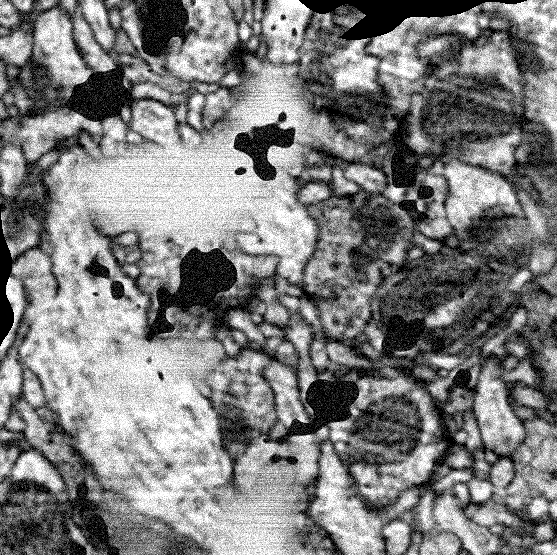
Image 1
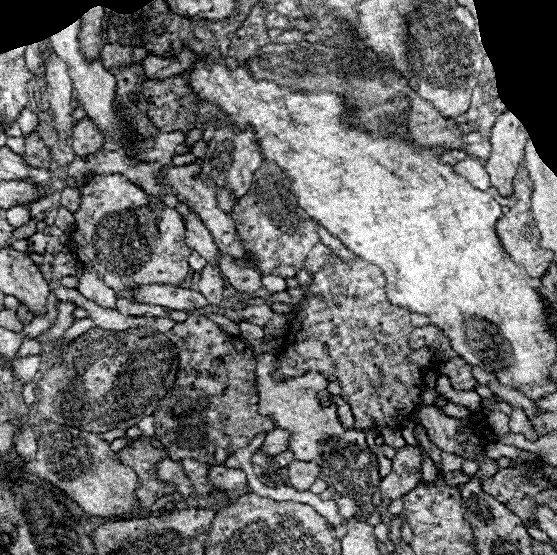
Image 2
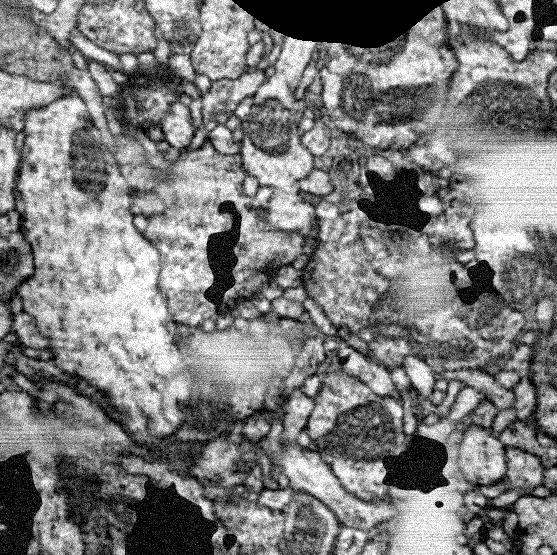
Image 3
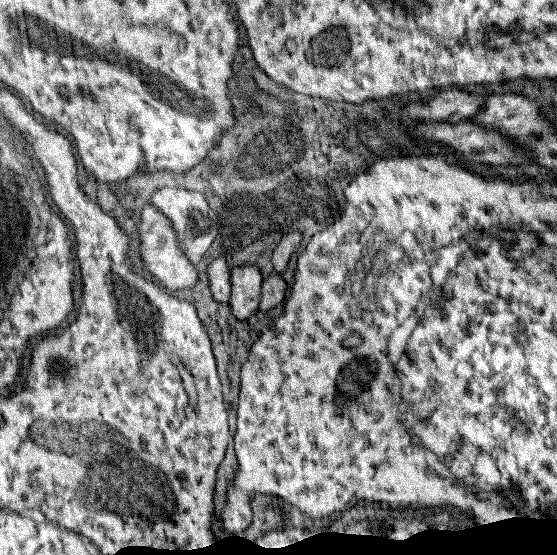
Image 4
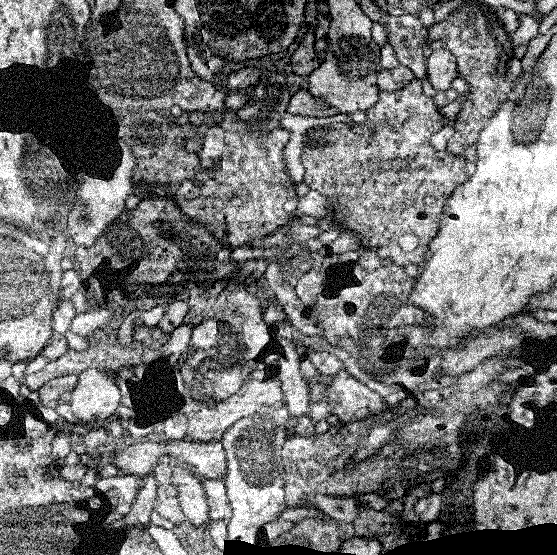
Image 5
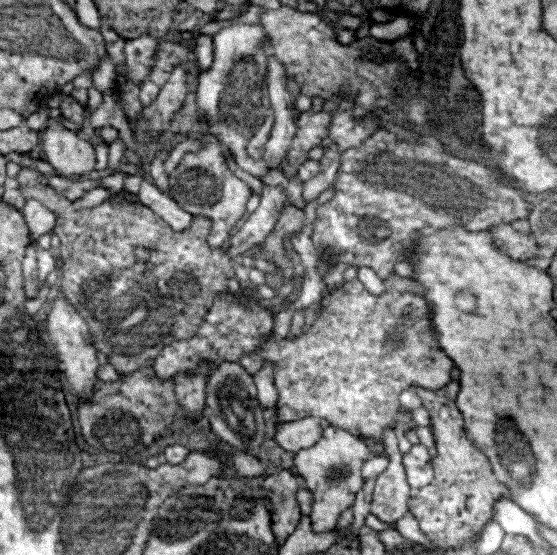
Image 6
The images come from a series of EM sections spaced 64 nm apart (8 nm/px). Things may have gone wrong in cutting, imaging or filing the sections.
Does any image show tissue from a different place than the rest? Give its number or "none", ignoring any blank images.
4

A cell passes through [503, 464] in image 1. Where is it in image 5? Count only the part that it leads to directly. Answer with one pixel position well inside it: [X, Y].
[94, 440]

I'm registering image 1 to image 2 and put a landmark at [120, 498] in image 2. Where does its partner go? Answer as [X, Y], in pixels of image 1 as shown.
[469, 187]

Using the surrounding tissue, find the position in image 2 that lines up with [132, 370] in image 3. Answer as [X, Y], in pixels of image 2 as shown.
[361, 187]

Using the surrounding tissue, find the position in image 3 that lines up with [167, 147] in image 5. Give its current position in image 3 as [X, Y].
[448, 208]

